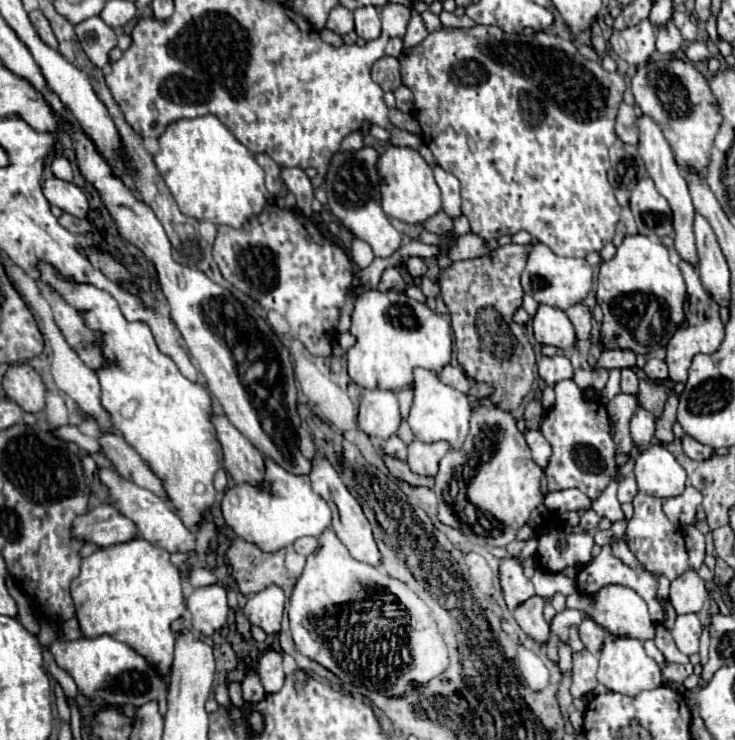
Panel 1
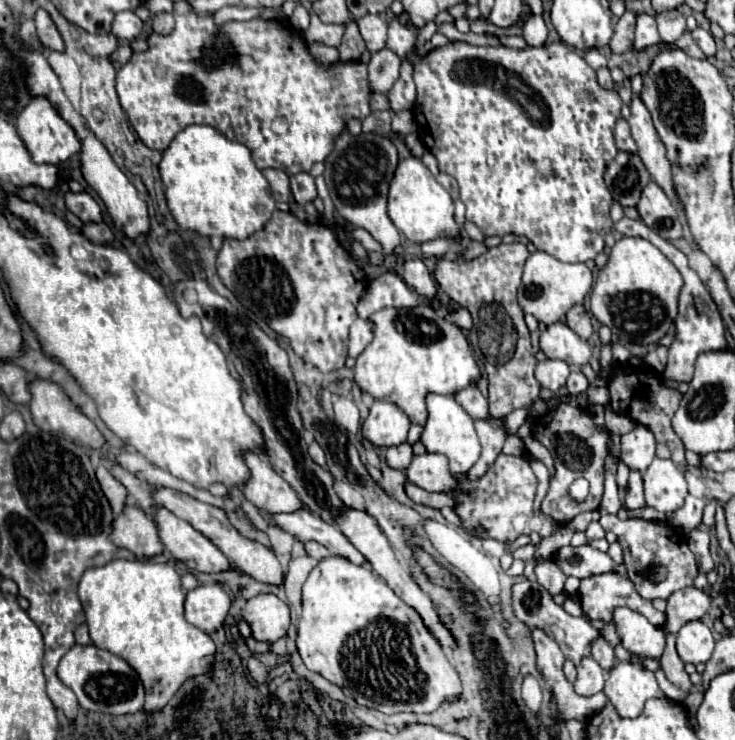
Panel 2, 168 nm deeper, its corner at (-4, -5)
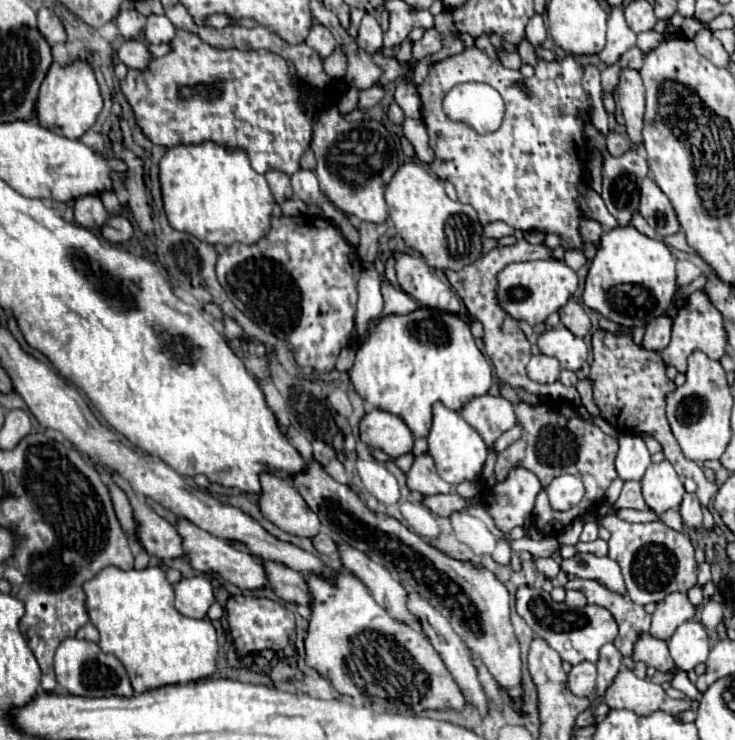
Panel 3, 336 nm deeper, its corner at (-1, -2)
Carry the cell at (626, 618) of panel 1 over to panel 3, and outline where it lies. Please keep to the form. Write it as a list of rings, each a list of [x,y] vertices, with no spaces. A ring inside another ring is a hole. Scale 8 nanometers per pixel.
[[[643,633],[643,637],[637,641],[633,661],[643,661],[647,667],[655,667],[657,671],[663,673],[675,671],[675,663],[669,655],[667,643],[651,637],[649,633]]]

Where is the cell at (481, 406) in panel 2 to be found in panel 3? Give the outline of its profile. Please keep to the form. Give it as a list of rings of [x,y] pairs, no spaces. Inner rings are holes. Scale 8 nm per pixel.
[[[501,395],[475,397],[463,407],[461,417],[483,437],[487,445],[493,445],[501,433],[509,431],[517,423],[511,403]]]

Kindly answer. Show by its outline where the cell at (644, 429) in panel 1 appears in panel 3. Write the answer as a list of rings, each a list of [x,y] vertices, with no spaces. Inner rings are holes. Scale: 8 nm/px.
[[[591,417],[591,423],[597,425],[599,429],[603,429],[605,433],[617,437],[619,443],[619,453],[617,453],[617,473],[623,481],[641,481],[649,463],[651,463],[651,455],[647,451],[645,441],[639,435],[633,433],[621,433],[615,431],[611,425],[607,425],[607,421],[603,421],[601,417]]]

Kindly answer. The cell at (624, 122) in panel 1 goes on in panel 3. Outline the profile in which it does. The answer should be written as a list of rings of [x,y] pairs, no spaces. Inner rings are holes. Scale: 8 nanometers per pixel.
[[[609,133],[607,135],[607,151],[609,151],[609,155],[613,155],[613,157],[619,157],[619,155],[623,155],[625,151],[629,151],[631,149],[631,145],[629,145],[629,139],[623,135],[623,133]]]

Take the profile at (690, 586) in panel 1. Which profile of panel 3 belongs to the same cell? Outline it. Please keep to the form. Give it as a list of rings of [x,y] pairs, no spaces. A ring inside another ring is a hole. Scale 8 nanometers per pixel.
[[[669,593],[663,601],[657,603],[653,615],[651,615],[651,627],[649,635],[667,641],[673,631],[683,623],[693,619],[695,607],[689,603],[687,595],[683,593]]]

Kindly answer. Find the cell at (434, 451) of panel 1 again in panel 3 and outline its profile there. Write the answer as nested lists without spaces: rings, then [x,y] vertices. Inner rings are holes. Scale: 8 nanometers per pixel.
[[[423,453],[419,457],[415,457],[413,467],[407,473],[407,487],[411,491],[421,493],[423,497],[429,495],[437,495],[437,493],[449,493],[451,485],[447,485],[435,469],[433,457],[429,453]]]

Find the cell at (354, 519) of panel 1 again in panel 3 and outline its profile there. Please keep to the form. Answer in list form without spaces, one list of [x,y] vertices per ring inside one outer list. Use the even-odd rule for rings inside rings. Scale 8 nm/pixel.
[[[411,593],[411,595],[409,595],[409,609],[419,617],[421,629],[423,629],[425,637],[431,641],[431,645],[435,647],[435,651],[441,655],[445,667],[447,667],[449,673],[453,675],[455,683],[461,687],[465,699],[467,699],[471,705],[475,705],[475,707],[479,709],[481,717],[485,717],[485,715],[489,713],[489,709],[487,709],[487,697],[485,697],[485,691],[483,691],[483,687],[481,687],[481,683],[479,683],[479,679],[477,679],[477,669],[475,669],[473,663],[471,663],[471,651],[467,649],[467,645],[463,645],[463,639],[451,629],[451,623],[449,623],[439,611],[433,609],[431,605],[427,605],[427,601],[423,601],[423,597],[419,597],[417,593]]]

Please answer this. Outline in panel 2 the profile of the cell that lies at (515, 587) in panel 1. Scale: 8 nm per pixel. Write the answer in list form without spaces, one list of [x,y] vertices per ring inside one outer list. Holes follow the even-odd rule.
[[[526,580],[526,582],[518,582],[512,586],[512,608],[514,608],[516,618],[522,620],[526,626],[540,628],[548,636],[552,636],[556,640],[556,644],[560,646],[560,650],[564,652],[564,656],[568,660],[572,660],[576,666],[580,664],[582,658],[590,656],[590,644],[592,644],[592,640],[596,640],[600,636],[600,632],[596,628],[592,628],[584,618],[574,618],[562,606],[554,604],[554,600],[546,592],[546,588],[542,588],[536,582]]]

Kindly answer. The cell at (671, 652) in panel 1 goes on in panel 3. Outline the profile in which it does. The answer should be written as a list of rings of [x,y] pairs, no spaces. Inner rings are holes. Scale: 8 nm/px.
[[[677,671],[677,675],[673,677],[673,681],[671,681],[671,685],[675,687],[675,689],[679,689],[681,693],[685,693],[689,699],[699,699],[701,697],[701,693],[697,691],[697,687],[687,679],[687,673],[685,671]]]

